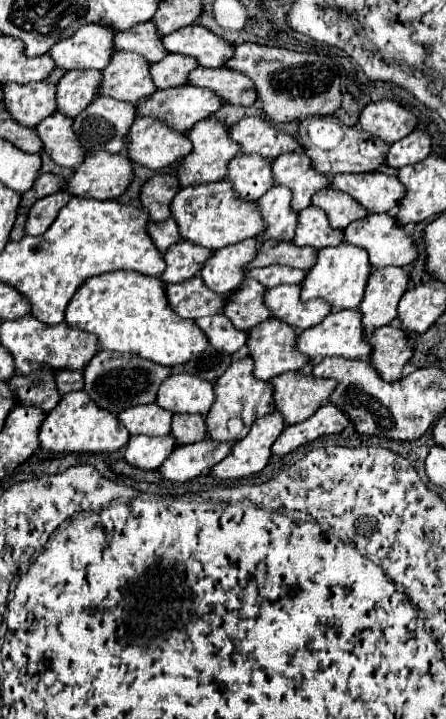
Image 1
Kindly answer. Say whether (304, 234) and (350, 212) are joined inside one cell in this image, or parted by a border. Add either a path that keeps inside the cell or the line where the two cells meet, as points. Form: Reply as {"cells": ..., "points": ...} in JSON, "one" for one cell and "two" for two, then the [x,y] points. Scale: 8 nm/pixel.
{"cells":"two","points":[[311,205],[323,209],[323,211],[327,214],[327,219],[329,220],[330,226],[333,229],[343,230]]}

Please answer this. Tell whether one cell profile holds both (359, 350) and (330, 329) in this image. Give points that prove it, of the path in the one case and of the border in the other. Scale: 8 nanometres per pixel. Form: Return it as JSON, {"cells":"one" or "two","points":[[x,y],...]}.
{"cells":"one","points":[[350,349]]}

